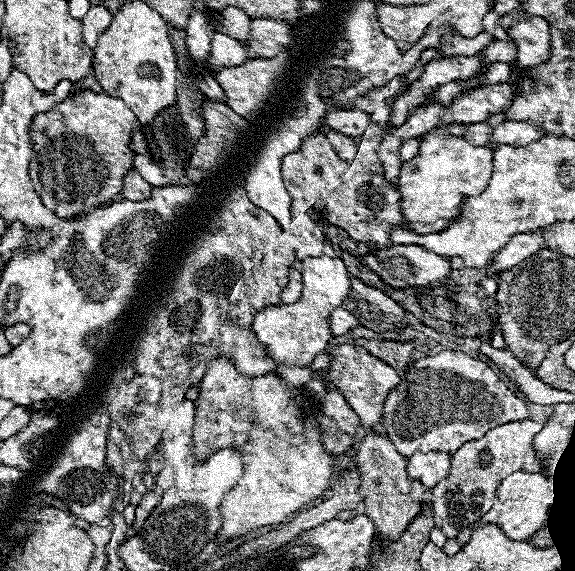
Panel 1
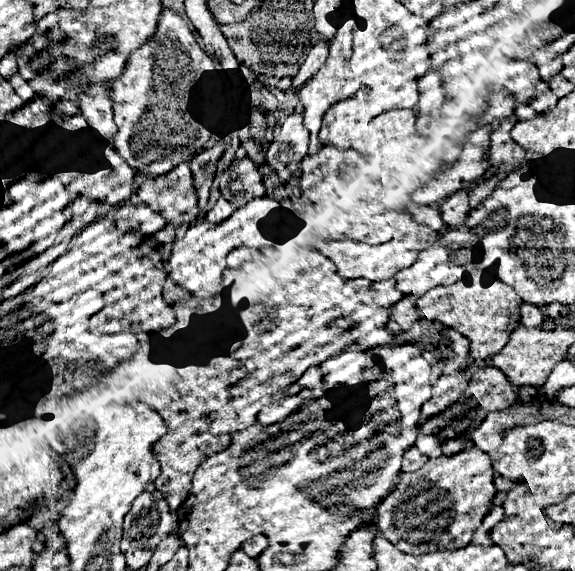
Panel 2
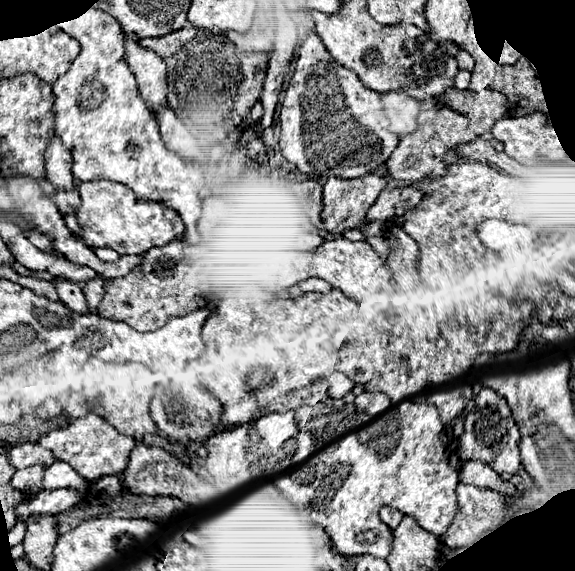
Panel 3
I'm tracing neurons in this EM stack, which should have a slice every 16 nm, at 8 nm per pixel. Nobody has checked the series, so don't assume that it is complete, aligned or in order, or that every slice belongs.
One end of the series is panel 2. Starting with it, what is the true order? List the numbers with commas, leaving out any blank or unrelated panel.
2, 3, 1

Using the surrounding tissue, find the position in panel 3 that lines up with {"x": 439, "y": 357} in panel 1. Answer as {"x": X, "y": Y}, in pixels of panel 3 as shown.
{"x": 293, "y": 158}

